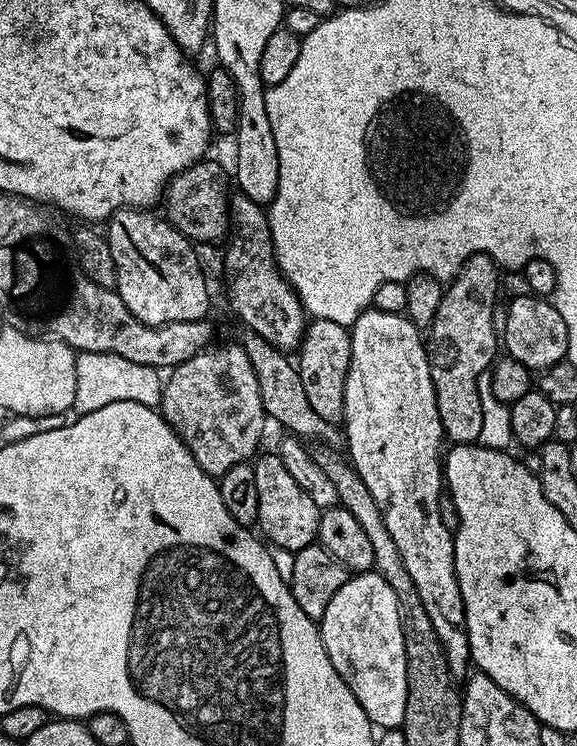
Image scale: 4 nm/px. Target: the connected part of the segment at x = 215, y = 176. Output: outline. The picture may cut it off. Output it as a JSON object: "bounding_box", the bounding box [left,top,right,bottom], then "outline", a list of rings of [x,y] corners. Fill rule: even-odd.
{"bounding_box":[162,158,230,244],"outline":[[[205,158],[197,164],[190,165],[173,176],[164,189],[162,197],[163,215],[168,223],[173,224],[184,236],[193,242],[201,240],[204,244],[212,244],[215,240],[223,241],[229,235],[228,198],[230,180],[224,177],[224,168],[216,160]]]}

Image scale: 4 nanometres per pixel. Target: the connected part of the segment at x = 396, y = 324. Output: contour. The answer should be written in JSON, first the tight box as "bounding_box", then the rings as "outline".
{"bounding_box":[342,306,470,678],"outline":[[[371,306],[350,325],[350,370],[346,374],[346,398],[342,436],[348,439],[347,459],[356,473],[366,482],[366,490],[378,502],[382,510],[382,522],[390,530],[390,538],[398,545],[402,562],[410,570],[410,579],[426,606],[426,615],[442,642],[446,662],[453,677],[460,678],[470,668],[470,646],[466,630],[466,610],[462,602],[462,590],[458,586],[454,566],[454,532],[442,514],[442,448],[440,440],[445,437],[435,402],[435,386],[431,381],[428,350],[421,329],[413,326],[407,315],[399,312],[383,312]]]}

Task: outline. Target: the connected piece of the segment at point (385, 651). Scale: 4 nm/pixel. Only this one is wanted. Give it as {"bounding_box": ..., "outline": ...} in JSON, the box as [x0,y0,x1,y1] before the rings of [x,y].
{"bounding_box":[318,570,406,729],"outline":[[[374,570],[349,575],[342,590],[330,598],[330,606],[326,606],[326,614],[322,614],[318,627],[334,670],[350,686],[350,694],[358,698],[358,706],[366,710],[366,718],[377,729],[399,729],[406,718],[406,642],[402,638],[402,622],[398,622],[398,598],[386,578]]]}

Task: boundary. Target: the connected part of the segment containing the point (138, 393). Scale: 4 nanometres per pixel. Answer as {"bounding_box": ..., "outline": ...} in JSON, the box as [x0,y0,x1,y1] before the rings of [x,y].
{"bounding_box":[72,352,162,413],"outline":[[[81,352],[76,358],[76,373],[78,390],[74,390],[72,408],[77,413],[102,410],[102,406],[110,406],[110,402],[142,402],[142,406],[151,408],[159,405],[162,376],[157,369],[150,366],[129,362],[127,358],[118,358],[118,354]]]}

